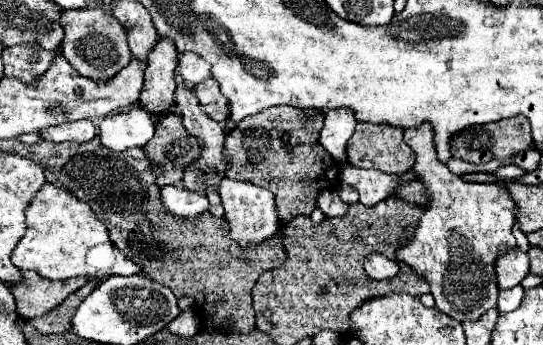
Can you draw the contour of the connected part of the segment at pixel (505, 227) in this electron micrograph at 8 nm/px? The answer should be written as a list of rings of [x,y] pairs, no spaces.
[[[420,126],[420,130],[406,130],[404,132],[404,142],[414,150],[416,160],[414,160],[414,174],[416,178],[424,184],[428,202],[426,202],[426,212],[420,218],[412,238],[408,238],[406,244],[396,248],[396,258],[398,262],[408,264],[416,274],[420,274],[424,280],[430,284],[430,292],[436,300],[436,308],[458,322],[466,320],[478,320],[482,314],[488,310],[496,308],[498,302],[498,284],[496,284],[496,260],[500,254],[510,252],[516,248],[516,238],[512,234],[512,228],[516,224],[514,216],[514,200],[506,192],[506,188],[500,188],[498,184],[470,184],[464,182],[460,176],[452,174],[444,162],[436,158],[436,148],[434,148],[434,138],[432,130],[428,126]]]

